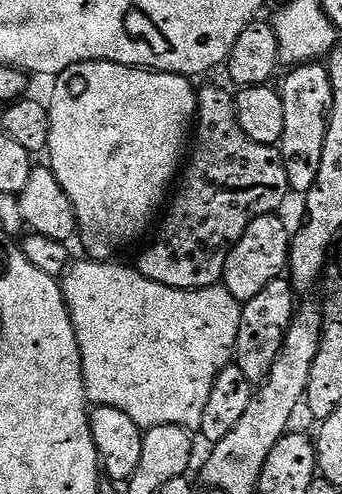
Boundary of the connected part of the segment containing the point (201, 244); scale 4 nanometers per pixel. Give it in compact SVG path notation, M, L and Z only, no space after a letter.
M202 87L197 91L199 113L193 128L193 151L195 156L186 164L181 182L166 208L163 232L139 255L137 269L149 281L176 287L182 291L196 291L202 287L216 286L222 280L225 261L235 248L235 242L245 233L256 215L270 215L278 212L291 191L289 177L285 173L285 161L278 146L261 145L251 140L237 121L235 95L223 87Z

